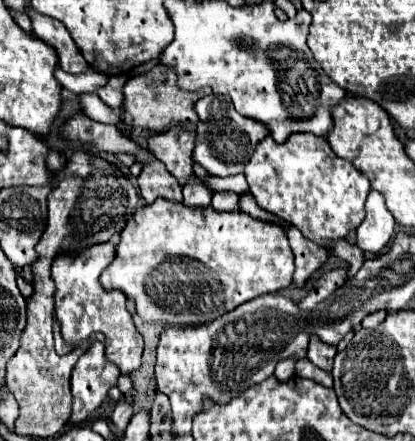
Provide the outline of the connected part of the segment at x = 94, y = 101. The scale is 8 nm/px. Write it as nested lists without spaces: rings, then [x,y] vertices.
[[[90,93],[80,95],[80,107],[82,107],[82,111],[86,111],[88,117],[92,117],[96,121],[102,121],[102,123],[116,125],[120,131],[126,131],[126,135],[130,135],[132,129],[120,125],[120,113],[114,111],[114,109],[110,109],[110,107],[106,107],[96,93],[92,93],[92,95]]]

